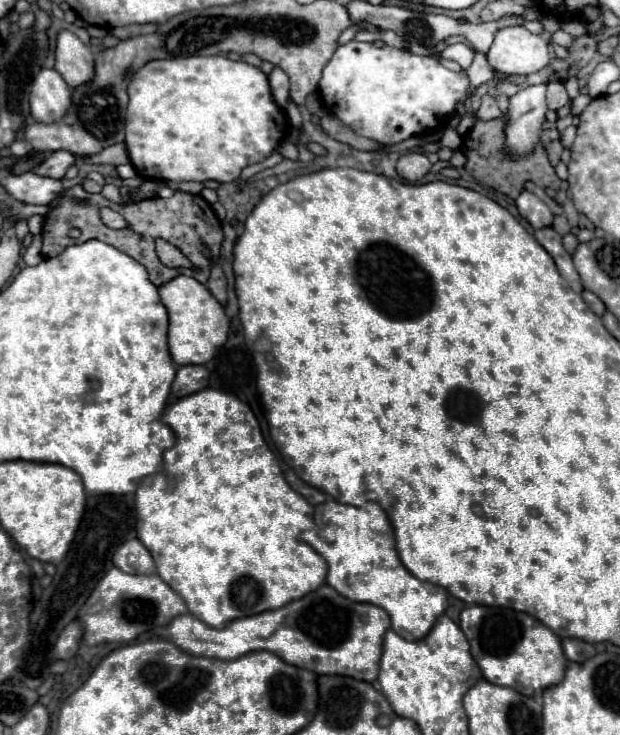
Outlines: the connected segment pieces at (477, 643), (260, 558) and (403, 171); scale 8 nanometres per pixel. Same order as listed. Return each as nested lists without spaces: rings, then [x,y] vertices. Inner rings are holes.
[[[471,606],[461,612],[459,626],[469,640],[471,654],[487,682],[535,696],[547,686],[555,686],[563,680],[567,658],[563,656],[561,642],[555,632],[551,632],[533,616],[525,612],[513,612],[509,608]]]
[[[213,388],[199,390],[181,400],[167,406],[163,412],[163,422],[175,432],[175,438],[177,438],[175,446],[163,452],[163,470],[143,478],[135,492],[137,538],[151,552],[155,566],[157,566],[157,574],[185,600],[189,612],[195,618],[207,622],[209,626],[219,626],[219,628],[223,628],[223,624],[231,622],[231,618],[243,618],[243,616],[259,614],[263,610],[273,610],[273,608],[279,608],[293,600],[303,598],[303,594],[309,594],[311,590],[317,590],[325,582],[327,562],[323,562],[323,558],[315,550],[311,550],[311,546],[307,546],[305,542],[299,540],[301,532],[309,530],[313,526],[313,506],[285,482],[279,462],[274,453],[269,450],[269,446],[265,444],[259,422],[257,422],[253,410],[249,408],[249,404],[241,402],[233,394],[227,394],[222,390],[213,390]]]
[[[409,152],[401,156],[397,162],[397,174],[407,182],[421,180],[429,172],[429,168],[431,168],[431,162],[421,152]]]

